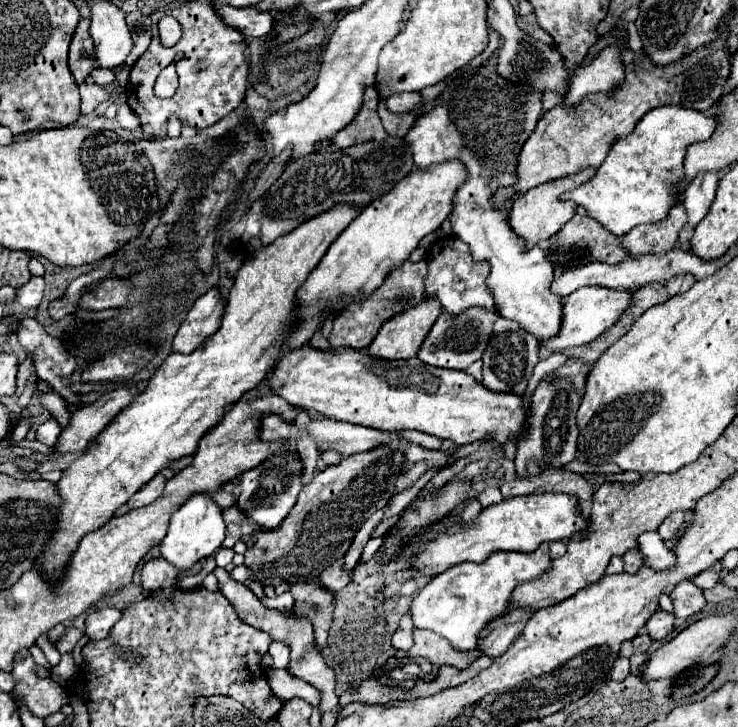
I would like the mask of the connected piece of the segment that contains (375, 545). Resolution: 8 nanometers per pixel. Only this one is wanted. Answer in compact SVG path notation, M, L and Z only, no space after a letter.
M378 536L378 538L372 538L368 544L366 544L366 548L364 548L364 552L362 552L362 558L360 558L360 562L366 562L366 560L370 560L378 550L380 550L380 546L382 546L382 540L384 540L384 536Z

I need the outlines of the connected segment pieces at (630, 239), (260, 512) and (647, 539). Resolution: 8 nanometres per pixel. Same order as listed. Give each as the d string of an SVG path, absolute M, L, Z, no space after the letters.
M682 204L674 206L664 222L640 224L622 236L622 248L628 252L628 258L636 260L644 254L664 256L668 250L674 250L680 244L680 230L688 220Z
M280 452L272 456L270 460L262 462L260 466L244 472L240 476L242 494L238 498L238 508L256 524L264 528L278 528L282 520L290 514L292 506L296 504L296 498L302 490L302 460L294 452Z
M644 532L638 536L638 550L644 554L644 562L654 570L666 570L674 566L674 552L664 544L658 532Z

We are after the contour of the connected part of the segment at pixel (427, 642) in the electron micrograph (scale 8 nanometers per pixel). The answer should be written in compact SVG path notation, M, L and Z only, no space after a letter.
M414 628L414 646L408 650L410 658L426 658L433 665L433 673L429 676L431 682L437 677L440 666L450 664L456 668L468 668L478 656L480 652L458 652L450 646L450 642L446 638L440 638L438 634L432 634L430 630L416 630Z

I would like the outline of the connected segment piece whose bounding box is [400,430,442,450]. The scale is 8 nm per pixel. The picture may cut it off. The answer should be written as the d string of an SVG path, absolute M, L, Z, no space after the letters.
M416 430L400 432L400 436L402 436L402 438L408 438L410 442L416 442L416 444L420 444L420 446L426 446L426 448L436 448L436 450L440 450L440 446L442 446L442 440L438 440L436 436L428 436L428 434L416 432Z

